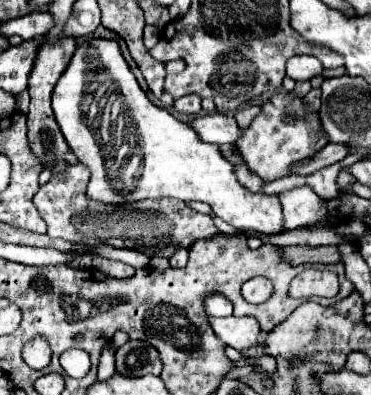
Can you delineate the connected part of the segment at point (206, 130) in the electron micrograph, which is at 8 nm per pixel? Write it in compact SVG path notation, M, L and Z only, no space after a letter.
M208 113L204 117L196 117L192 121L192 127L198 131L200 139L216 145L224 145L224 143L234 145L244 133L244 129L236 123L234 115L226 115L226 113Z

